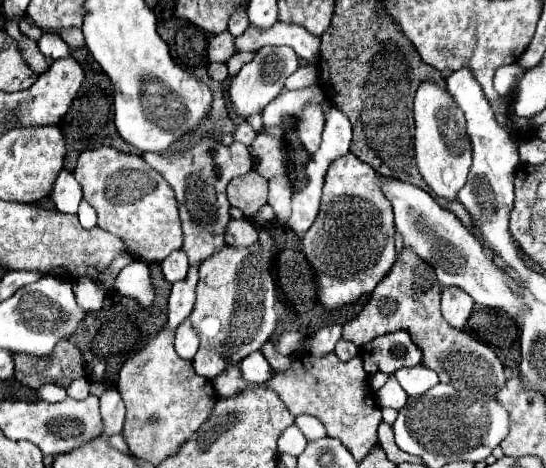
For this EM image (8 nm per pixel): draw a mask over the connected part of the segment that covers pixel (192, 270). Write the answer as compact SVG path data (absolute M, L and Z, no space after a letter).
M189 266L189 272L185 276L185 280L173 282L171 288L171 296L169 296L169 328L175 330L193 310L193 302L195 302L195 286L197 286L197 276L199 268L197 266Z

